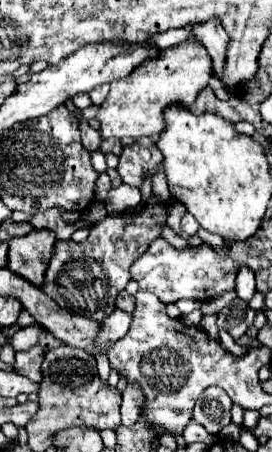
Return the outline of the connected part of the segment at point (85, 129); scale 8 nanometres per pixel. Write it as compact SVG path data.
M80 111L76 113L78 119L80 134L82 134L82 146L88 150L88 152L98 152L100 150L100 134L90 128L90 125L84 118Z

